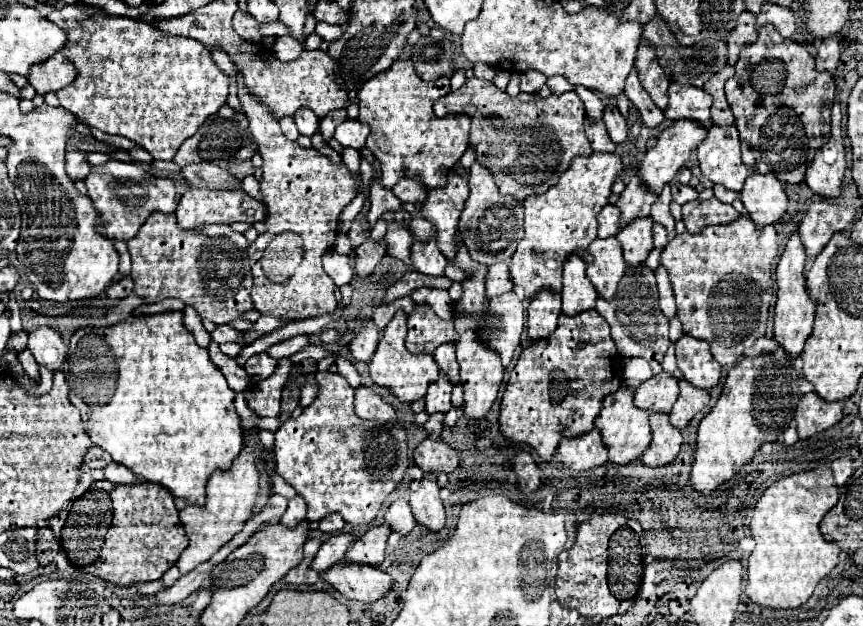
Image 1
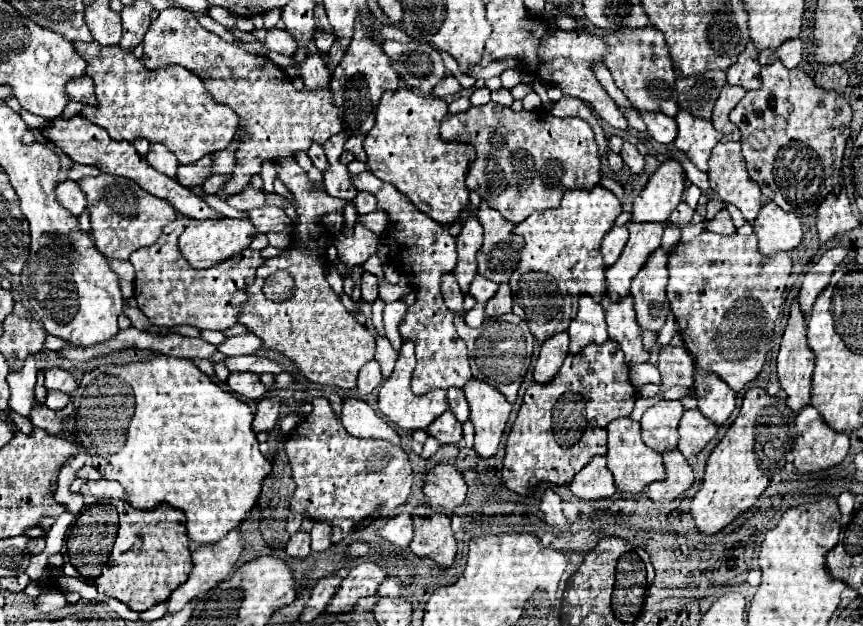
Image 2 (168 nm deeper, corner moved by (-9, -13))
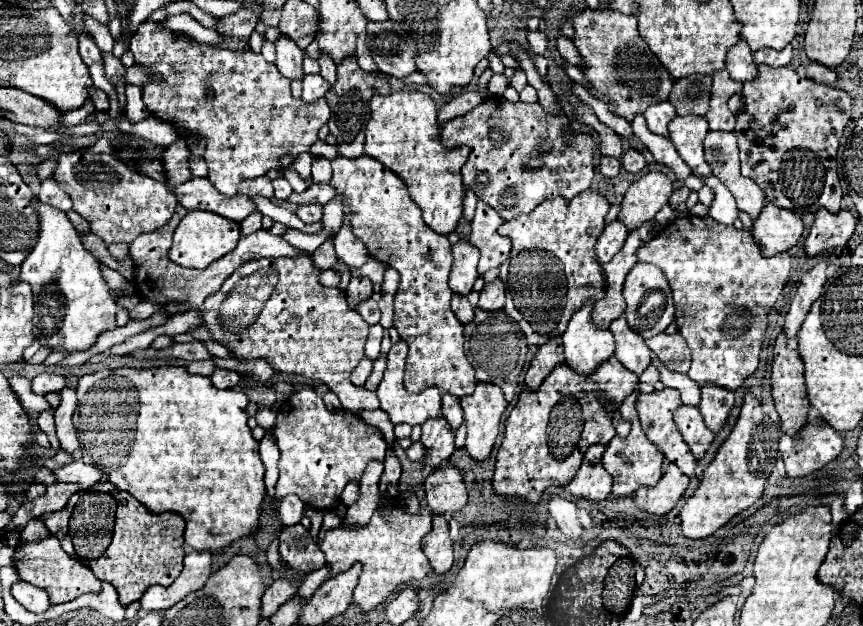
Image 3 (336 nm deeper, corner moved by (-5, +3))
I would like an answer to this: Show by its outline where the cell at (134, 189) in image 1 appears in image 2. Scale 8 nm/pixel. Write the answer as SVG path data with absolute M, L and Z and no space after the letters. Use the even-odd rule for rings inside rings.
M100 174L96 178L88 176L80 180L80 188L84 188L84 194L88 198L92 238L96 234L94 244L108 260L112 258L128 260L134 250L154 244L162 228L178 218L174 206L168 204L168 200L142 190L136 182L124 176L112 176L112 174Z

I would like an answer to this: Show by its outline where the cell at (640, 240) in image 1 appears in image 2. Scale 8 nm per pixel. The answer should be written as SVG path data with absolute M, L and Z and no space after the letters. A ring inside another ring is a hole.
M664 248L654 250L644 268L632 278L632 296L634 296L634 310L640 328L660 332L664 326L666 314L670 310L666 300L666 282L668 282L668 252Z

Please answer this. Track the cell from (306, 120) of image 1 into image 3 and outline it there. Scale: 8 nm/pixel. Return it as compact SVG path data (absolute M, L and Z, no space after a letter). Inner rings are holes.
M314 160L312 162L312 180L314 182L330 182L332 168L328 160Z

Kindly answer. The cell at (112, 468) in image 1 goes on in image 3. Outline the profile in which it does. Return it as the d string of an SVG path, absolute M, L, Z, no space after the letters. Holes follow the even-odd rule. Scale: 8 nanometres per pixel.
M74 460L62 468L56 468L54 476L56 476L56 482L74 482L74 484L80 484L84 490L88 490L90 486L102 480L100 470L90 464L84 464L82 460Z

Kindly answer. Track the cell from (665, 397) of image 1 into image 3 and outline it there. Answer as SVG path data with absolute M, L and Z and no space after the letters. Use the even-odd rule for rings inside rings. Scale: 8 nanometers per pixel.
M662 388L662 390L654 390L650 394L640 394L638 400L636 400L636 410L638 410L638 418L640 418L640 424L646 432L646 436L662 448L662 452L666 454L668 462L674 462L688 478L696 478L698 472L698 460L692 456L690 448L686 446L686 442L682 440L682 434L678 432L676 424L674 424L674 410L680 406L680 392L678 390L672 390L672 388Z

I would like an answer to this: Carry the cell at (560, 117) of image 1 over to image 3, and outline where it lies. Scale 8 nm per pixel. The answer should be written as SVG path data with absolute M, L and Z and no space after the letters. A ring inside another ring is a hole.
M520 104L522 110L510 120L480 118L466 114L450 120L440 142L444 148L468 146L470 156L462 168L462 184L472 190L478 200L494 208L502 220L532 212L544 200L562 196L572 200L588 190L594 176L592 156L596 142L592 136L572 132L572 144L564 144L564 130L572 130L566 116L550 116L540 104Z

